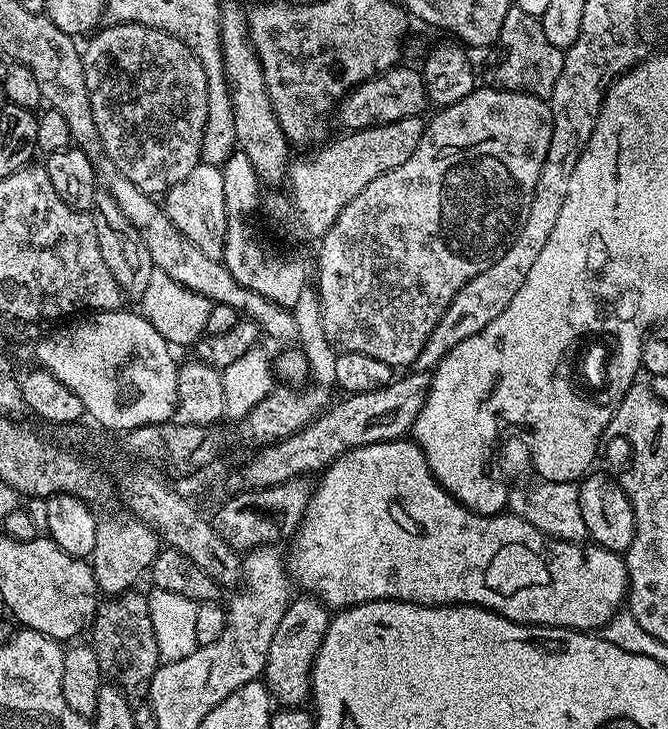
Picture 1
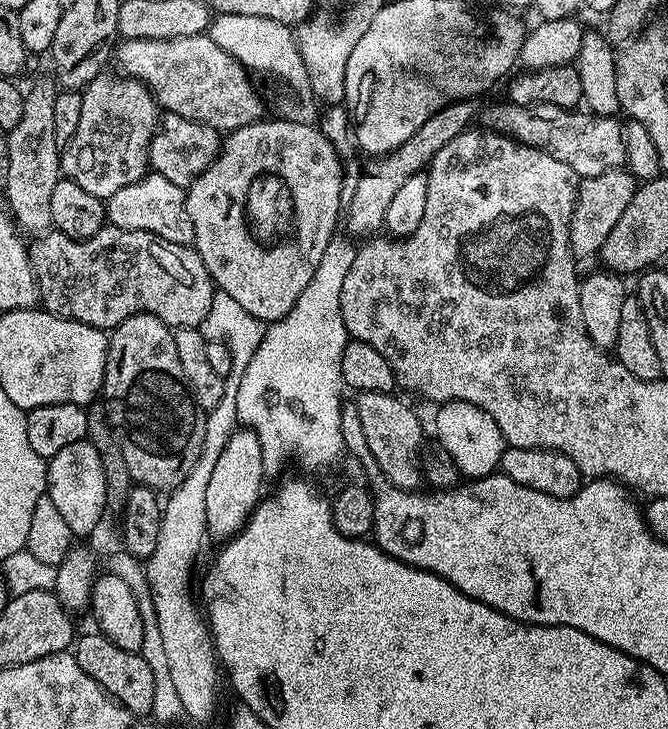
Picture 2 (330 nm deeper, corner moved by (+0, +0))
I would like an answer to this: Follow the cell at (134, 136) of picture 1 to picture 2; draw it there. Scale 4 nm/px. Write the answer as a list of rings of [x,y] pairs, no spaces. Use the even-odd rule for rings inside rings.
[[[108,70],[101,72],[82,89],[82,118],[78,122],[78,130],[74,130],[74,138],[70,138],[68,143],[63,145],[60,154],[61,173],[78,186],[82,186],[82,190],[94,194],[105,202],[114,194],[118,194],[122,186],[138,182],[149,171],[150,142],[156,129],[160,127],[162,115],[151,90],[146,85],[123,74],[111,76],[110,72]]]

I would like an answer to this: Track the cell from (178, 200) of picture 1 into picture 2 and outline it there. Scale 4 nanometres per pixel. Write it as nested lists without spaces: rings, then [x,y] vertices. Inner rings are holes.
[[[145,174],[138,182],[130,186],[122,186],[118,194],[114,194],[106,202],[106,220],[113,228],[122,230],[142,230],[175,244],[192,244],[194,238],[194,222],[190,222],[190,214],[186,214],[185,189],[174,186],[170,178],[162,178],[155,174]]]

